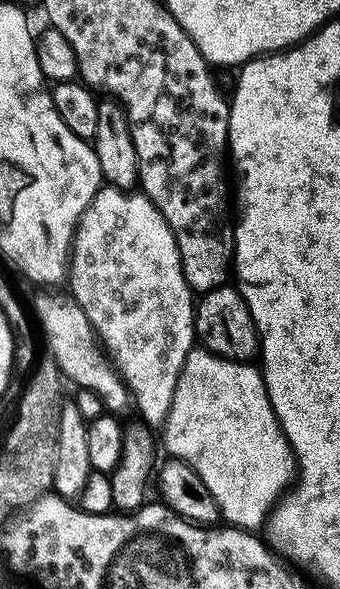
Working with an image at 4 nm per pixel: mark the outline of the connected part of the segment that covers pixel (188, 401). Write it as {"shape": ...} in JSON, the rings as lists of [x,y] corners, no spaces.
{"shape":[[[204,348],[193,349],[179,376],[179,388],[175,388],[175,400],[163,427],[164,434],[163,446],[169,449],[168,457],[195,468],[199,480],[203,480],[211,496],[215,496],[222,519],[234,529],[250,532],[262,529],[277,503],[294,485],[297,460],[275,416],[264,373],[256,365],[232,362]]]}

